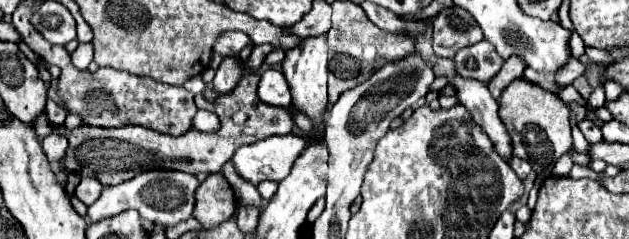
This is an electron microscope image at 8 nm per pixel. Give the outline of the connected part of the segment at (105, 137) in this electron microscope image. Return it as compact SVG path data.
M246 73L230 95L220 95L214 103L208 102L202 93L194 96L198 109L218 113L222 127L216 133L188 131L186 135L172 137L140 125L128 125L128 127L82 125L76 129L68 129L66 125L52 125L48 121L46 111L34 121L34 129L40 137L46 137L50 133L60 133L64 137L70 137L72 157L66 157L64 161L66 171L78 171L82 173L82 177L96 175L102 185L122 183L138 175L138 171L146 171L150 167L166 167L166 169L178 169L178 171L190 171L190 173L218 173L220 167L242 145L256 143L270 135L286 135L286 133L292 133L292 129L296 127L294 117L300 111L292 111L294 107L286 109L286 107L274 107L274 105L262 103L258 99L258 83L260 83L258 73Z

